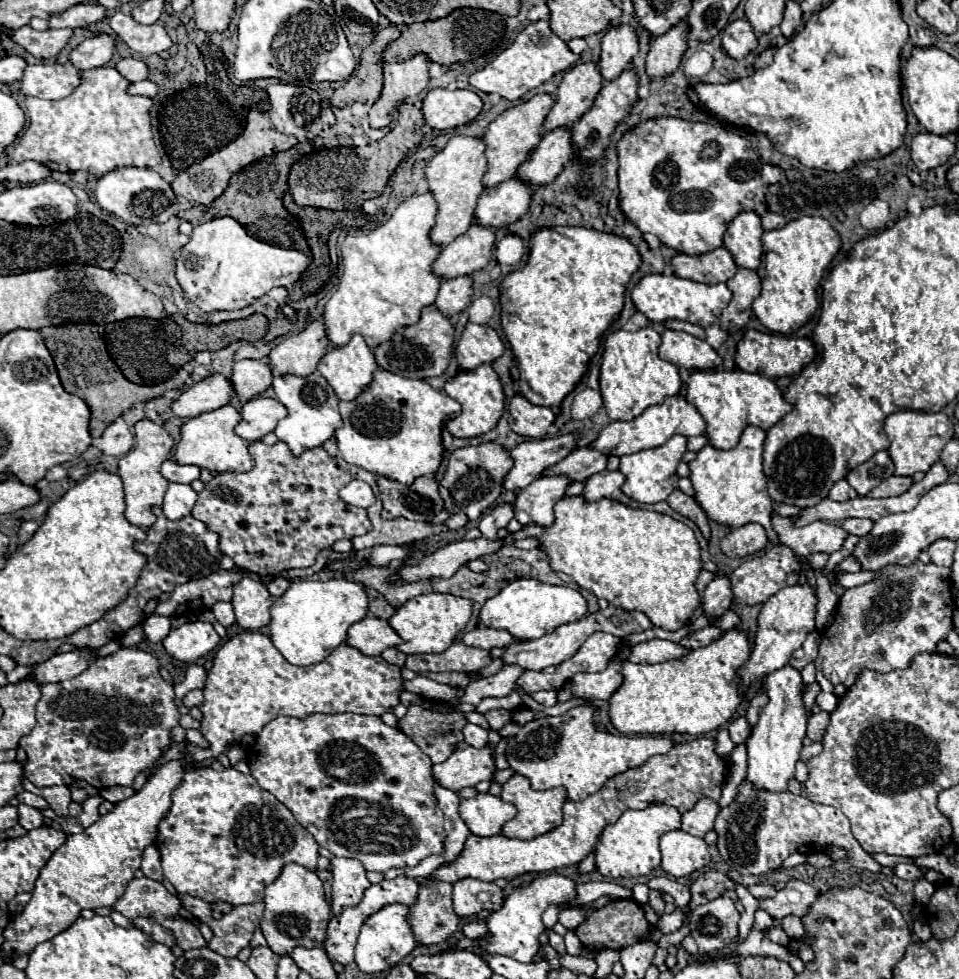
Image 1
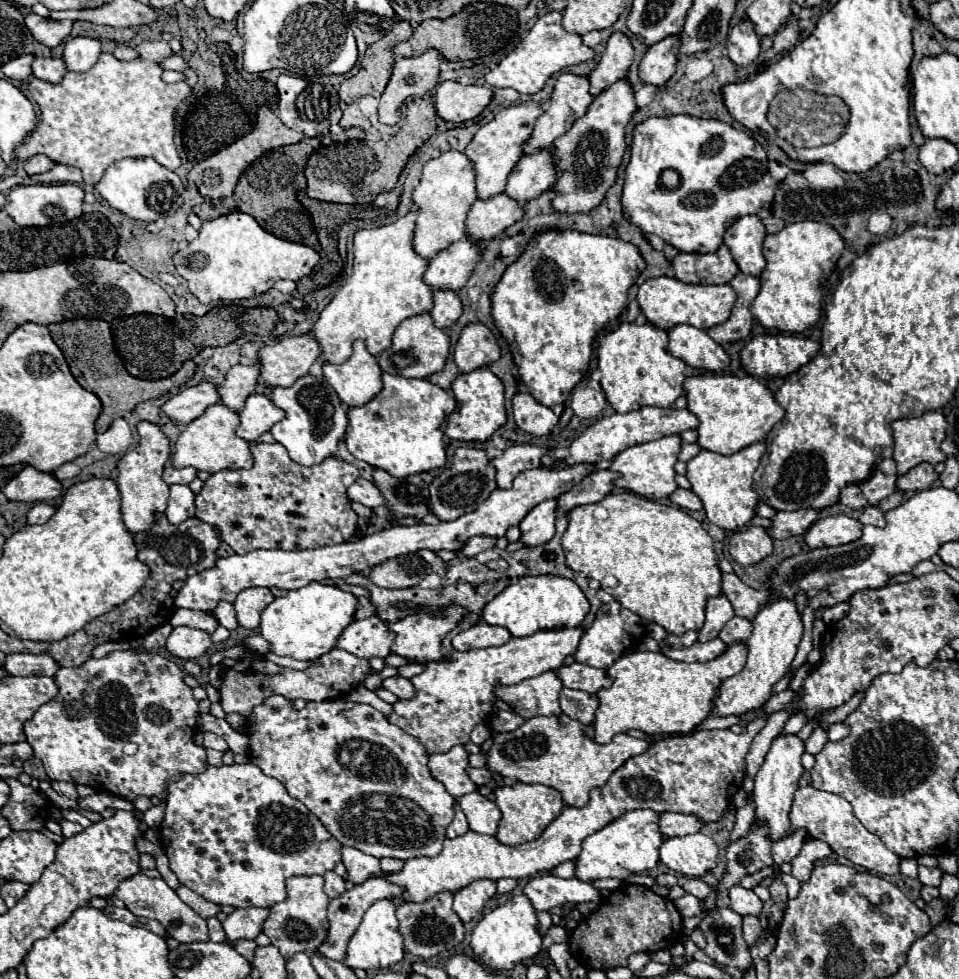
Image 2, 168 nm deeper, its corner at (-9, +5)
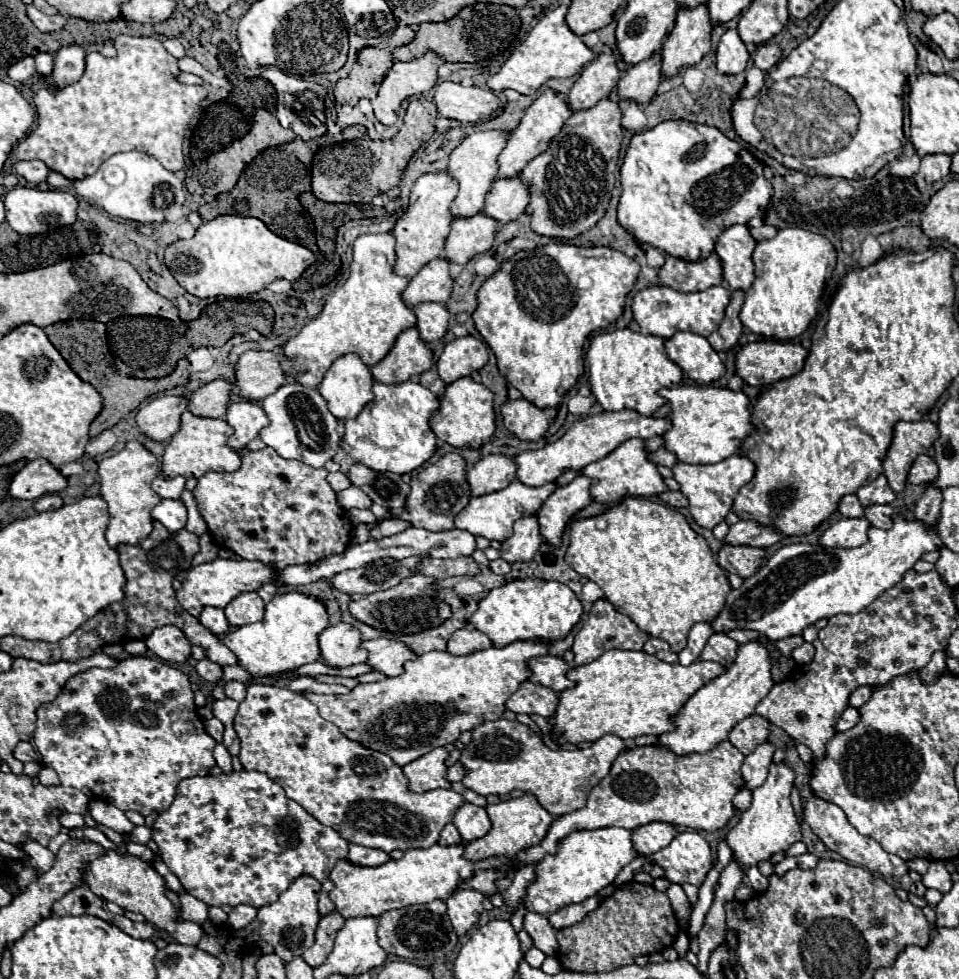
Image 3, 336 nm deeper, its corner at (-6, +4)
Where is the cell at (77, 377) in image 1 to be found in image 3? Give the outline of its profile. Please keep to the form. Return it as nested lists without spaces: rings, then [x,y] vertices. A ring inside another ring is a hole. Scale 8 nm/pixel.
[[[71,319],[71,321],[61,321],[61,323],[53,323],[53,325],[45,327],[45,333],[47,333],[49,341],[57,347],[57,351],[63,355],[63,359],[69,363],[69,367],[83,381],[89,381],[99,391],[99,395],[103,397],[103,409],[95,417],[95,421],[91,423],[91,429],[89,429],[91,437],[99,435],[105,429],[111,429],[125,415],[129,415],[133,409],[137,409],[141,405],[141,401],[145,401],[147,397],[151,397],[159,391],[167,391],[167,389],[173,389],[177,385],[187,385],[189,383],[189,361],[187,359],[179,359],[175,371],[171,375],[163,377],[163,379],[121,377],[117,373],[117,369],[113,369],[113,365],[109,365],[109,347],[107,347],[107,335],[105,335],[105,325],[103,323]]]

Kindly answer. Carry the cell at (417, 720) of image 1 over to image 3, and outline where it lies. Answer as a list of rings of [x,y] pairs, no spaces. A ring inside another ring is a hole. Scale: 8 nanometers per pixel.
[[[517,641],[507,647],[491,647],[485,651],[477,651],[471,655],[455,657],[447,651],[429,651],[419,655],[413,661],[405,663],[405,671],[397,677],[387,677],[377,683],[359,683],[355,685],[347,695],[317,695],[307,693],[305,697],[317,705],[319,715],[333,725],[339,727],[339,731],[367,749],[379,751],[389,755],[397,765],[407,765],[425,753],[453,743],[463,731],[471,731],[475,725],[483,721],[495,721],[501,719],[505,713],[505,701],[517,691],[519,683],[527,681],[531,677],[527,661],[529,657],[545,655],[549,645],[535,643],[535,641]]]

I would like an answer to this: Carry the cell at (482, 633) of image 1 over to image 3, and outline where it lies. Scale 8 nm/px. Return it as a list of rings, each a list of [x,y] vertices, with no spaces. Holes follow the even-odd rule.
[[[463,627],[451,635],[451,639],[447,641],[447,651],[453,655],[469,655],[481,649],[489,649],[491,645],[493,643],[485,633],[471,627]]]

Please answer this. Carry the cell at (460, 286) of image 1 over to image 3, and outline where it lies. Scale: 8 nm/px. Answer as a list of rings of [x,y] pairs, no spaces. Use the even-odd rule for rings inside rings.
[[[421,303],[413,307],[413,313],[417,317],[415,327],[423,343],[429,345],[433,341],[443,339],[449,323],[449,311],[443,303]]]

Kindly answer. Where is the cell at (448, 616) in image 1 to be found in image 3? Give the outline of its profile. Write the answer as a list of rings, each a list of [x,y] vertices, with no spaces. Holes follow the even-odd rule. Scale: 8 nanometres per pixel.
[[[379,637],[373,641],[363,641],[361,647],[369,651],[367,663],[371,665],[371,669],[377,673],[383,673],[385,677],[401,675],[403,663],[417,657],[407,645],[403,645],[391,637]]]

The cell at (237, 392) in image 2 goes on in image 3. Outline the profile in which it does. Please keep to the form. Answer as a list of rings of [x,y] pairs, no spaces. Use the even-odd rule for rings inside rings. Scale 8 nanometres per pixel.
[[[215,379],[207,385],[201,385],[187,401],[187,411],[197,417],[221,419],[227,413],[229,397],[233,391],[233,383],[227,379]]]

